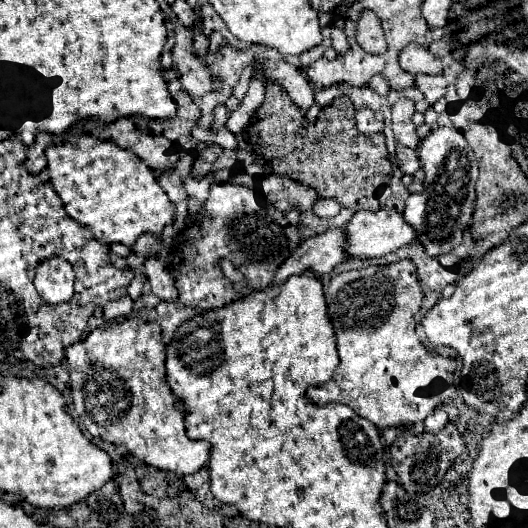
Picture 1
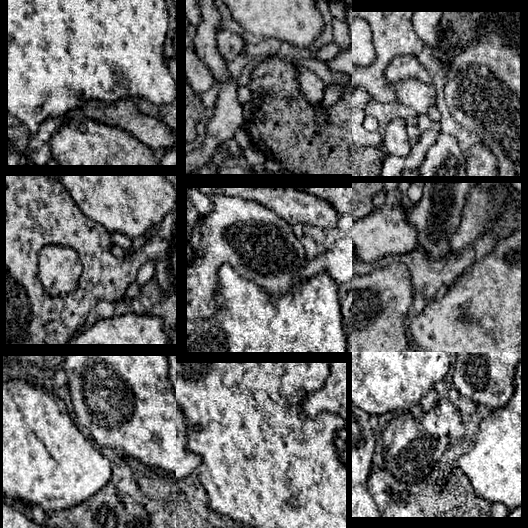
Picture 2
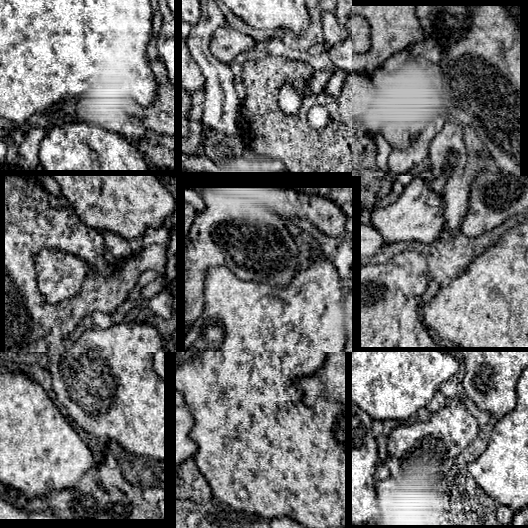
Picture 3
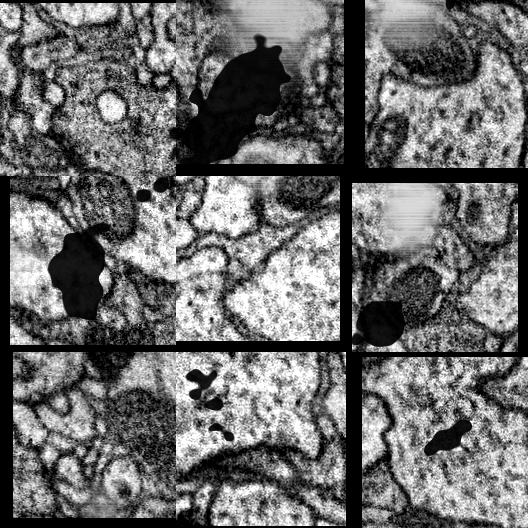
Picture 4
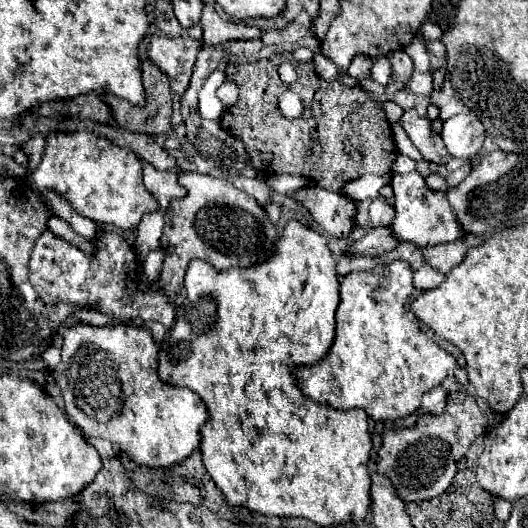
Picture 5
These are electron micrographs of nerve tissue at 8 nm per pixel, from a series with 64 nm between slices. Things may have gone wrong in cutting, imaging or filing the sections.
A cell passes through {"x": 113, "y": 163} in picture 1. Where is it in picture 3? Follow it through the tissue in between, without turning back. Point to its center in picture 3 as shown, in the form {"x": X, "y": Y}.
{"x": 106, "y": 180}

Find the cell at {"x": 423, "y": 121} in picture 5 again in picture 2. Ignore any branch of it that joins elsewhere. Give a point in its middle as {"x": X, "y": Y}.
{"x": 397, "y": 141}

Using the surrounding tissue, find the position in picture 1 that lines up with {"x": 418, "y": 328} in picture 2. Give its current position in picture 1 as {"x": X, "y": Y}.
{"x": 426, "y": 321}

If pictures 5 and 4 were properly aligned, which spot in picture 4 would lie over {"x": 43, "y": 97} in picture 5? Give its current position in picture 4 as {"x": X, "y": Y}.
{"x": 212, "y": 447}

